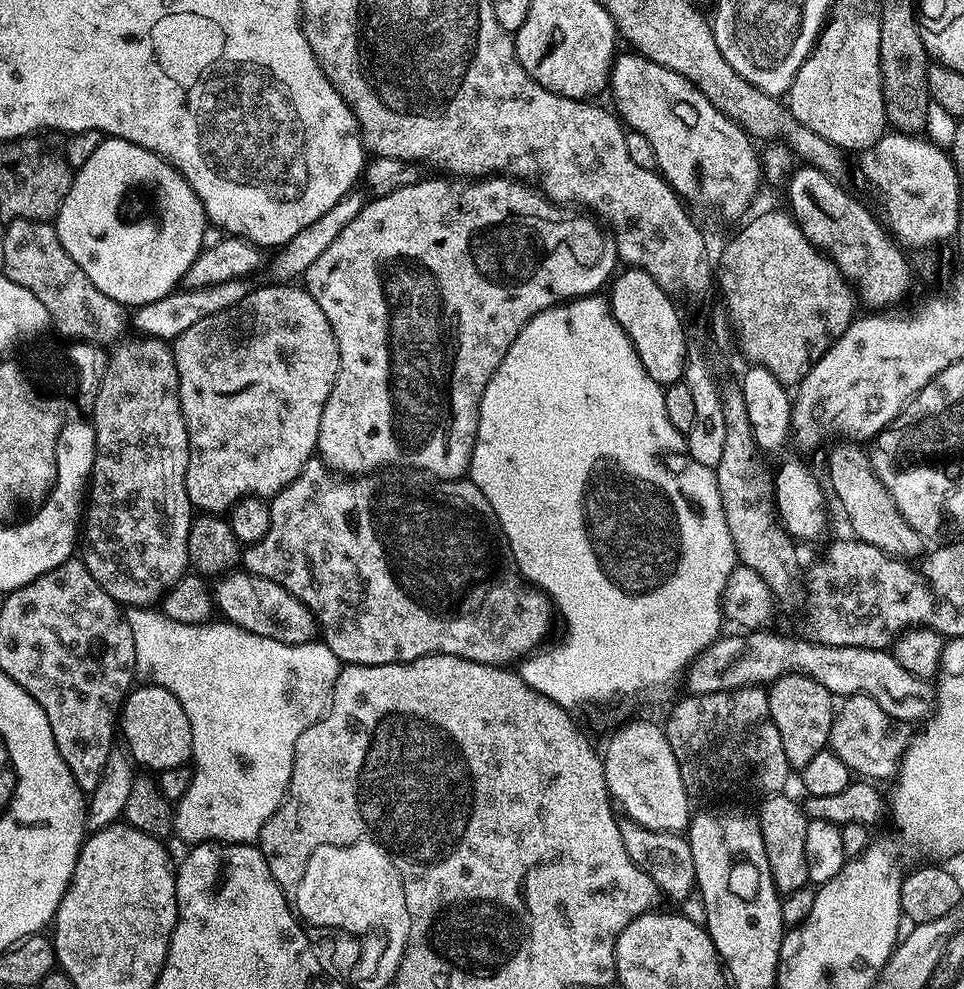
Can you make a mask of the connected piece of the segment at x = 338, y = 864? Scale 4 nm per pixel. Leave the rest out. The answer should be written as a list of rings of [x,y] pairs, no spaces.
[[[371,838],[342,846],[318,846],[306,862],[302,882],[294,894],[294,908],[301,919],[306,922],[313,920],[316,924],[339,924],[343,928],[368,928],[372,924],[384,924],[384,928],[389,928],[394,934],[408,932],[410,926],[400,871],[394,866],[388,849]]]

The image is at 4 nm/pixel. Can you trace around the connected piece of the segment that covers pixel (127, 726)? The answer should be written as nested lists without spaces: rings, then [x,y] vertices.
[[[144,682],[133,687],[124,700],[124,707],[118,717],[118,728],[122,733],[122,740],[124,736],[123,743],[129,756],[141,769],[159,774],[171,768],[183,768],[191,761],[190,718],[186,718],[182,702],[178,702],[178,698],[170,694],[170,690],[162,690],[162,686]]]

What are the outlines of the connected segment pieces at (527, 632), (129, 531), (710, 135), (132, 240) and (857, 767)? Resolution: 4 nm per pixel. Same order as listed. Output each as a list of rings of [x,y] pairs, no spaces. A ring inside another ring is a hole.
[[[313,458],[306,462],[302,474],[298,474],[290,486],[271,497],[270,518],[272,525],[263,539],[243,549],[243,567],[254,576],[278,582],[278,586],[302,601],[316,615],[323,643],[328,644],[344,664],[409,664],[423,656],[457,656],[479,664],[508,666],[513,663],[511,660],[520,662],[535,653],[552,628],[553,601],[543,588],[526,580],[516,567],[494,506],[486,502],[486,494],[482,494],[471,479],[437,480],[415,470],[384,470],[379,474],[341,478],[329,471],[323,460]]]
[[[141,335],[140,340],[128,340],[125,344],[120,344],[116,349],[111,349],[108,358],[108,373],[98,385],[97,401],[94,410],[90,415],[90,423],[96,432],[96,457],[92,467],[92,478],[90,481],[90,495],[86,500],[86,515],[82,520],[82,559],[86,570],[114,598],[117,604],[125,609],[146,608],[151,609],[163,601],[164,596],[189,571],[188,562],[188,535],[192,529],[194,519],[194,509],[188,491],[186,490],[186,470],[188,469],[188,427],[182,414],[180,405],[180,375],[174,362],[174,354],[171,347],[165,341],[152,336]]]
[[[617,55],[612,66],[610,92],[612,90],[616,99],[615,111],[619,119],[650,142],[657,159],[656,168],[677,196],[688,202],[693,200],[696,204],[705,204],[708,208],[720,208],[728,220],[738,219],[751,206],[756,191],[762,188],[762,156],[752,137],[718,111],[706,94],[698,91],[685,76],[674,74],[674,70],[666,70],[666,66],[658,66],[658,62],[650,62],[645,56],[631,55]]]
[[[106,138],[102,141],[98,150],[94,150],[94,154],[90,154],[90,158],[86,158],[84,165],[75,169],[70,190],[66,194],[60,212],[54,221],[56,233],[66,250],[66,254],[70,254],[70,258],[74,258],[74,262],[78,262],[78,266],[82,266],[82,270],[86,270],[86,278],[90,278],[90,282],[94,282],[94,286],[98,286],[98,290],[102,290],[102,294],[114,298],[118,303],[125,306],[131,306],[131,304],[141,306],[157,302],[158,299],[177,291],[178,285],[184,279],[186,270],[190,268],[203,249],[202,234],[204,228],[209,224],[210,221],[204,214],[204,207],[198,198],[198,194],[194,194],[194,190],[188,185],[184,175],[173,164],[167,164],[158,154],[154,154],[134,142],[115,138]]]
[[[865,692],[856,696],[847,697],[844,704],[835,709],[832,717],[832,729],[828,735],[830,750],[846,762],[846,766],[857,777],[867,778],[872,782],[881,782],[887,778],[895,777],[900,759],[908,746],[909,733],[904,733],[899,723],[890,718]]]

